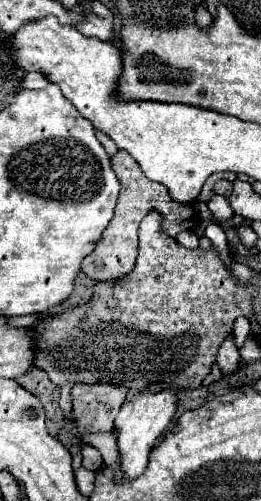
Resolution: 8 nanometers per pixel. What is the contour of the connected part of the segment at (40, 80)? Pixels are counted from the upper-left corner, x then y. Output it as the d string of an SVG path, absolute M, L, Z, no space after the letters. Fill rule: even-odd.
M29 72L23 78L23 88L37 88L39 90L39 88L45 88L47 84L49 84L49 80L41 72Z

